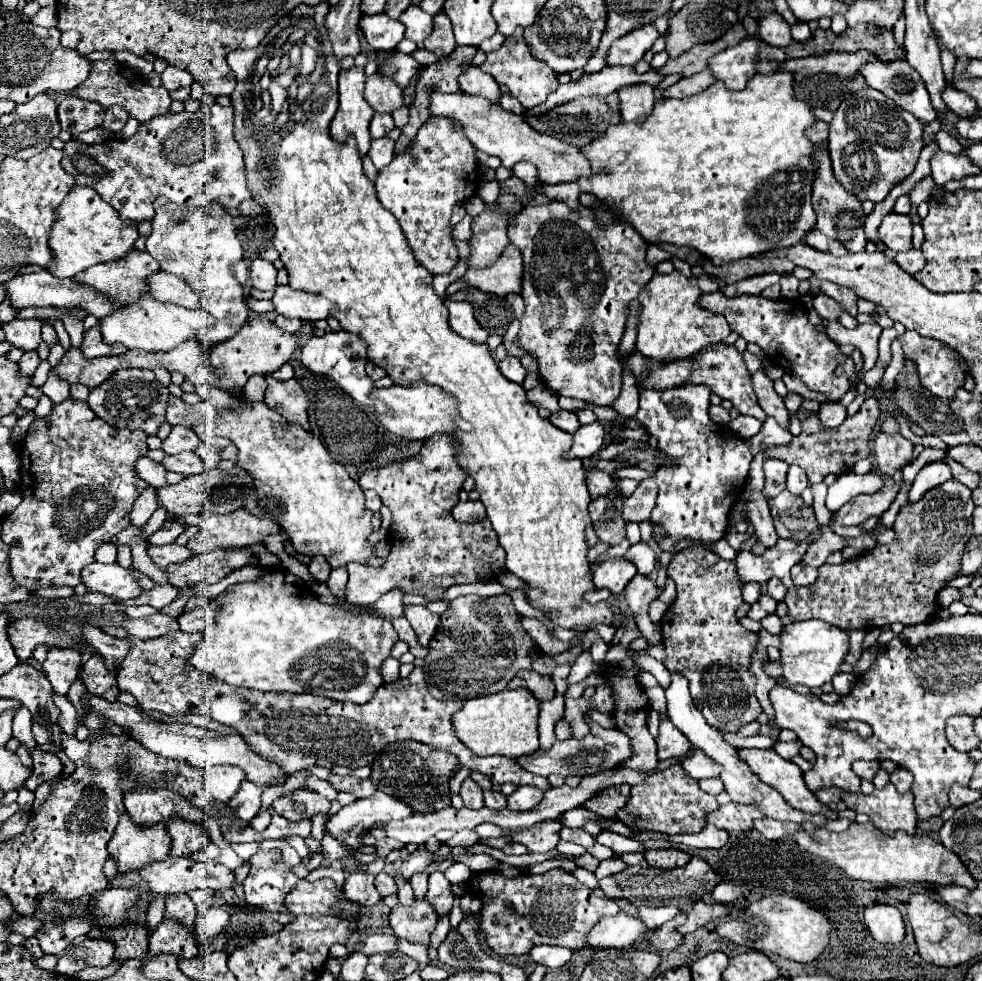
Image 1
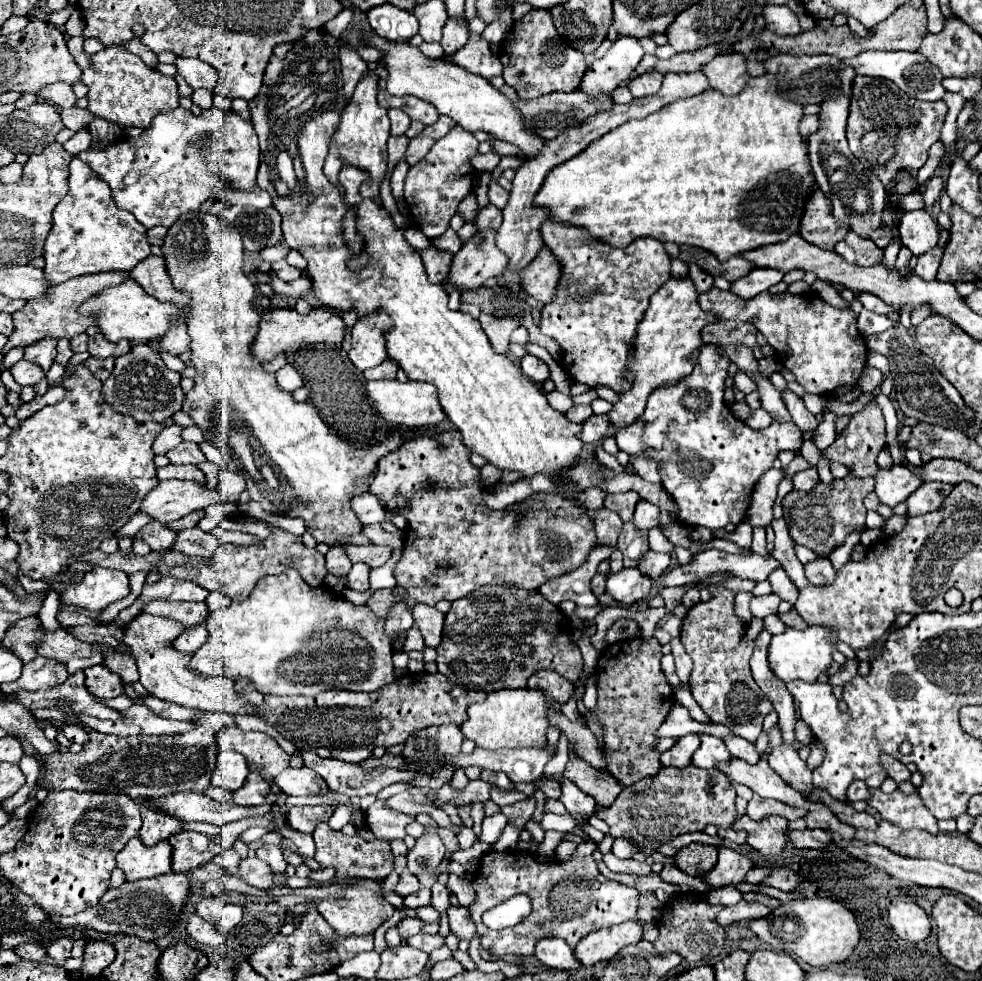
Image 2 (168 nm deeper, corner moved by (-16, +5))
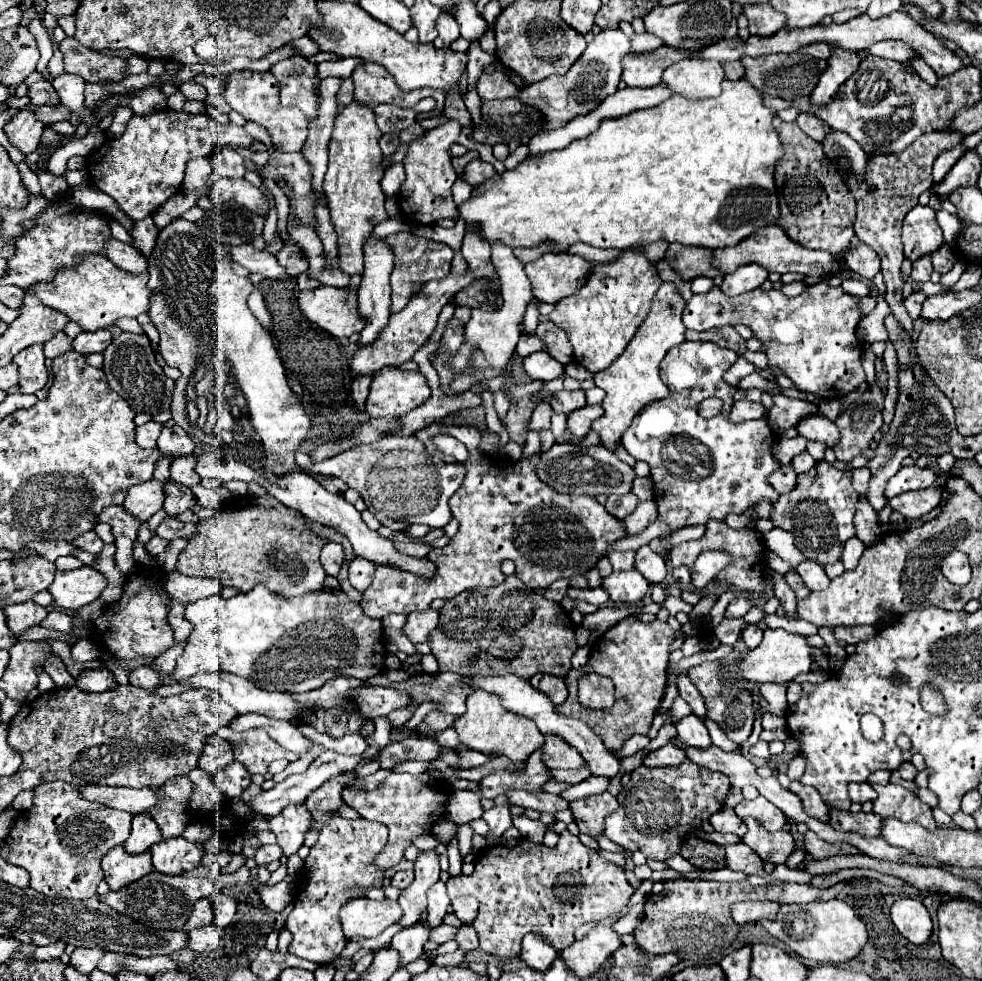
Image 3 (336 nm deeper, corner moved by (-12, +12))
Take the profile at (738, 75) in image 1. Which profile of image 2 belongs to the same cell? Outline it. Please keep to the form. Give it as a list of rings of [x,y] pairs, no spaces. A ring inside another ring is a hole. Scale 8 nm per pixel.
[[[716,56],[704,64],[700,72],[708,78],[710,88],[722,92],[724,96],[734,96],[750,80],[746,60],[740,60],[740,56]]]

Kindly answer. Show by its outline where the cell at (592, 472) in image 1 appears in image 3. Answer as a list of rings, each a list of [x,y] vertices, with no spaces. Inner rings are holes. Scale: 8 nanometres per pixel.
[[[626,493],[624,497],[616,497],[616,495],[612,495],[612,497],[608,497],[608,501],[606,501],[606,511],[610,513],[610,515],[614,515],[616,519],[624,519],[624,517],[628,517],[634,509],[636,509],[636,505],[638,505],[640,501],[638,501],[638,497],[634,495],[634,493]]]

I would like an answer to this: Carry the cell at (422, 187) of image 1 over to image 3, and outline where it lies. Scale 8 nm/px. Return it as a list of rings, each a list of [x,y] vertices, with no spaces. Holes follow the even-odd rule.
[[[448,121],[436,129],[426,131],[422,137],[410,143],[408,155],[402,161],[406,169],[406,181],[400,187],[398,205],[404,221],[420,223],[420,225],[434,225],[440,219],[458,219],[458,207],[452,201],[452,183],[456,181],[456,171],[452,167],[450,145],[458,143],[462,133],[462,125],[458,121]]]

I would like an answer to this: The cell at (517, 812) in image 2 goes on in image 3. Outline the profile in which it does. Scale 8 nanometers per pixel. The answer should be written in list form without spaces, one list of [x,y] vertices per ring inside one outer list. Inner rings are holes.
[[[504,803],[504,805],[494,805],[492,809],[484,811],[482,815],[488,825],[490,825],[490,835],[488,835],[488,845],[496,845],[500,843],[498,837],[502,837],[502,833],[506,829],[512,827],[512,813],[510,813],[510,805]]]

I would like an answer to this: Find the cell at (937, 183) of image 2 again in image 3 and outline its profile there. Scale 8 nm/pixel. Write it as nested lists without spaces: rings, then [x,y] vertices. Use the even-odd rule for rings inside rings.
[[[958,145],[956,149],[950,149],[950,151],[944,151],[938,155],[936,163],[934,163],[934,171],[932,171],[932,177],[934,177],[934,183],[942,181],[946,177],[946,173],[954,167],[954,163],[958,161],[958,157],[964,153],[964,145]]]

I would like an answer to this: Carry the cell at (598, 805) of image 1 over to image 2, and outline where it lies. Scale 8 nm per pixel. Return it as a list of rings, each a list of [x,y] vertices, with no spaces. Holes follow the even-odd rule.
[[[570,758],[564,770],[564,778],[572,780],[582,792],[594,796],[598,806],[610,806],[616,796],[622,792],[622,784],[616,784],[608,772],[596,772],[590,764],[584,764],[580,758]]]

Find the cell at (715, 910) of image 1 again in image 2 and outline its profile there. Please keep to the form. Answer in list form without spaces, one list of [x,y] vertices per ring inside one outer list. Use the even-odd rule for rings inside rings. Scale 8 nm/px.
[[[738,902],[734,906],[726,906],[720,914],[718,914],[718,924],[722,926],[730,926],[742,920],[756,920],[756,918],[766,918],[772,912],[772,908],[758,904],[758,902]]]

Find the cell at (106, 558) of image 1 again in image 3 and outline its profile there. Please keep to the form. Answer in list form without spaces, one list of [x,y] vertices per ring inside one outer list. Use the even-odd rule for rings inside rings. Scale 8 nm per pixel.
[[[88,531],[88,533],[80,535],[80,539],[76,539],[74,545],[84,549],[84,551],[88,551],[88,553],[96,553],[98,555],[102,551],[102,547],[104,547],[104,541],[100,541],[100,537],[96,537],[94,531]]]

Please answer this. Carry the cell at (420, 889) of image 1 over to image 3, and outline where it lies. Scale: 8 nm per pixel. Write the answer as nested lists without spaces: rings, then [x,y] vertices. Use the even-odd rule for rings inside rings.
[[[438,881],[430,891],[428,891],[428,927],[436,927],[442,923],[444,915],[448,913],[450,907],[450,897],[446,893],[446,887],[442,881]]]

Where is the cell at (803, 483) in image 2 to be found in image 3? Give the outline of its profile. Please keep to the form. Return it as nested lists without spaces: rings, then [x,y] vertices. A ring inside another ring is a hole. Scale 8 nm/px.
[[[792,463],[780,467],[776,473],[772,473],[772,477],[768,477],[768,483],[778,493],[790,493],[796,487],[796,481],[798,481],[798,473],[794,471],[794,465]]]

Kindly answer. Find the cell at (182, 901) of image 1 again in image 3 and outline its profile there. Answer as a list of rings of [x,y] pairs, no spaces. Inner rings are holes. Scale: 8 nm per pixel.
[[[202,925],[194,927],[188,933],[188,945],[196,953],[210,953],[216,951],[220,945],[220,929],[216,925]]]

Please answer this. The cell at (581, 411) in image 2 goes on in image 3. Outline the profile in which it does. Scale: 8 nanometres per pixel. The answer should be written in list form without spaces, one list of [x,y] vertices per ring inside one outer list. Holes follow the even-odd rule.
[[[582,389],[578,391],[558,391],[552,399],[550,399],[550,405],[556,413],[572,413],[576,409],[582,409],[586,405],[586,395]]]

